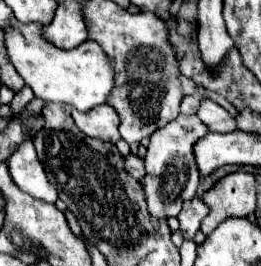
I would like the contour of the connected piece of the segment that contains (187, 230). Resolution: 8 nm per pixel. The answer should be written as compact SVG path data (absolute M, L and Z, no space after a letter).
M193 198L191 202L183 204L181 214L177 216L181 222L181 232L185 238L193 238L195 232L201 228L201 220L209 214L209 206L203 202L203 198Z

